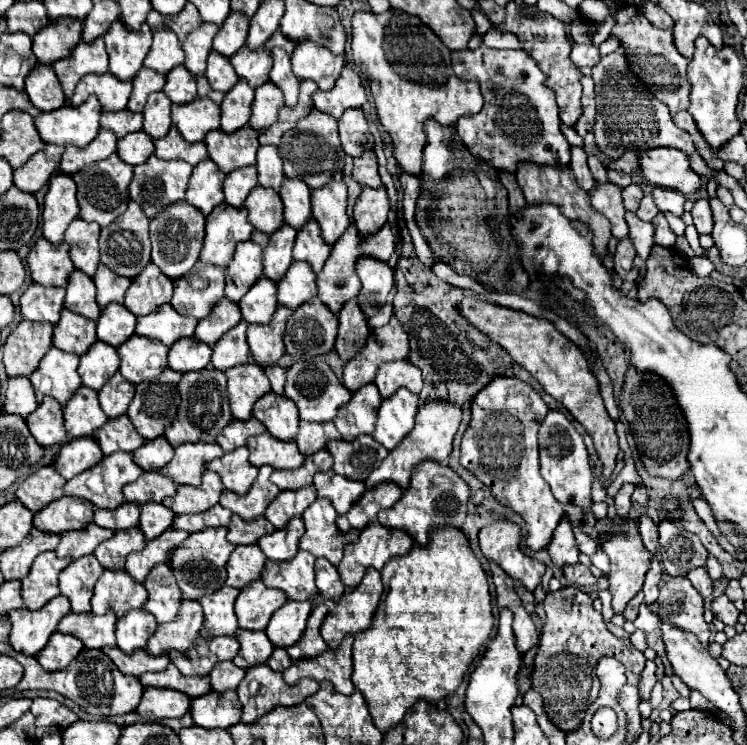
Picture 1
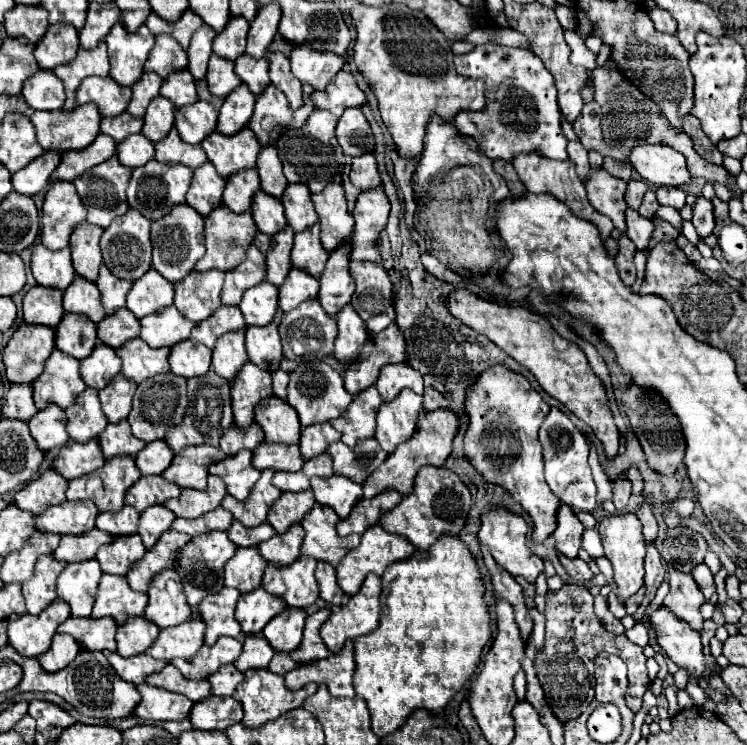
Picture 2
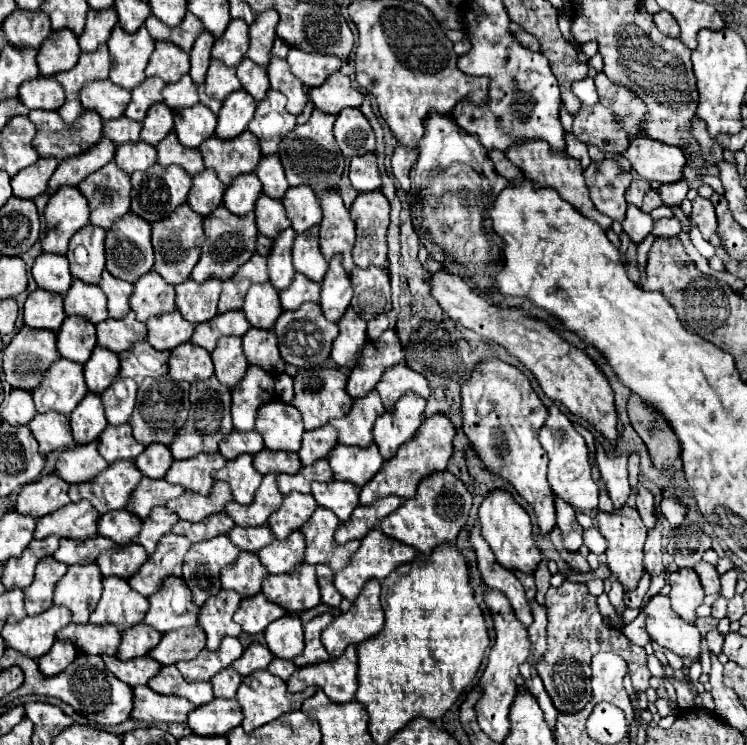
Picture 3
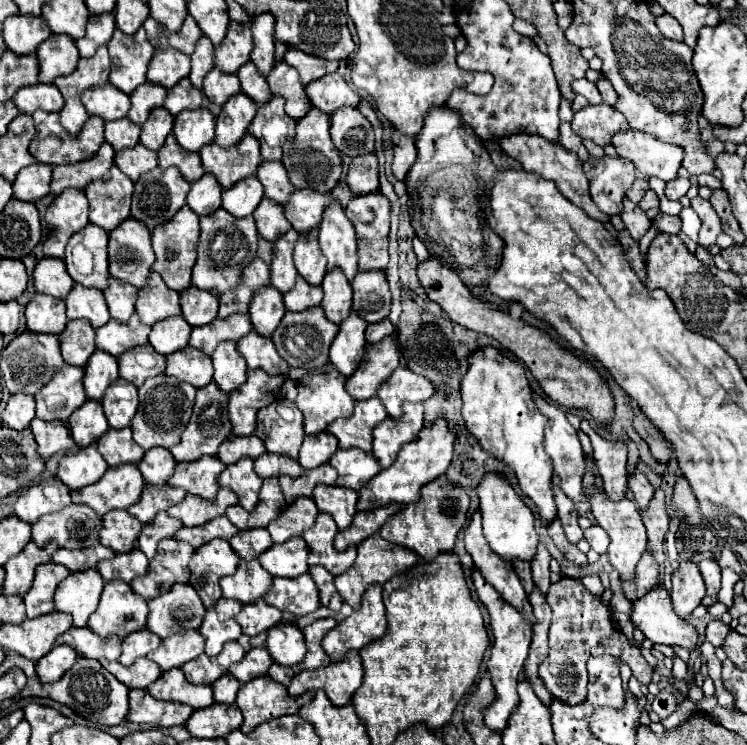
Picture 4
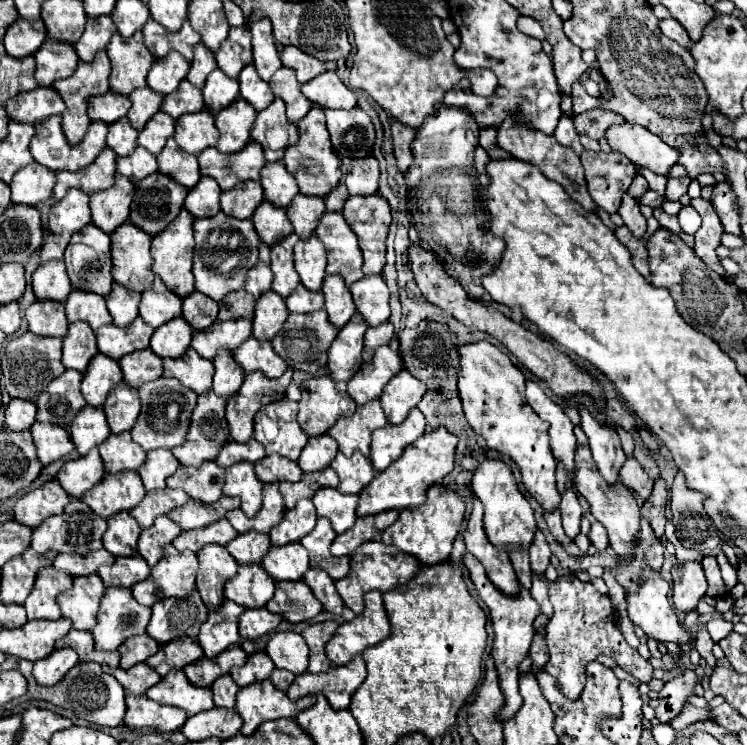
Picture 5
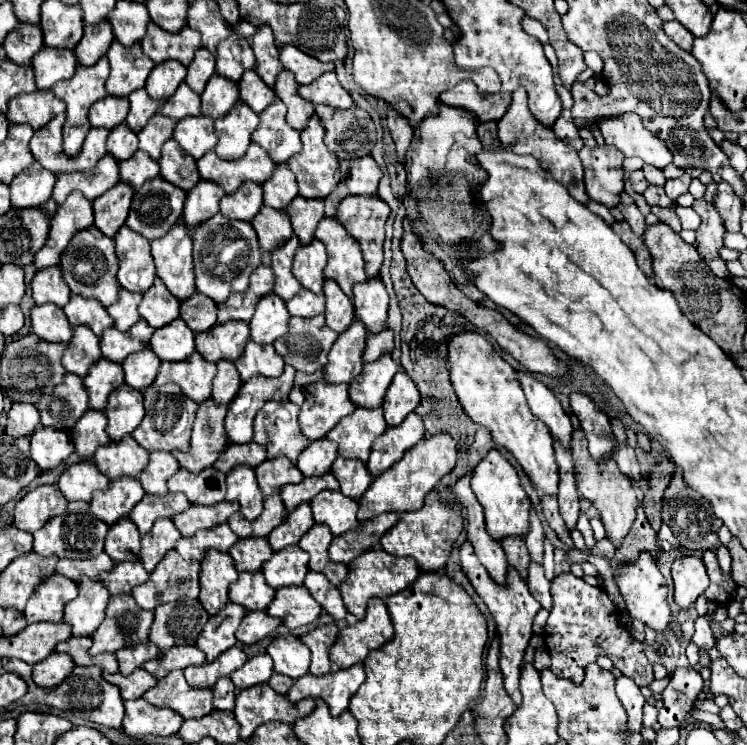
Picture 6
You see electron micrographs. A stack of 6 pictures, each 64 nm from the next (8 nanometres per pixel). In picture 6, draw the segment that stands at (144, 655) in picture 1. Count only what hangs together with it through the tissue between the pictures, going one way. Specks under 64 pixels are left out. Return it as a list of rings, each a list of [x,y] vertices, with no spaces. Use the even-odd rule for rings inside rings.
[[[136,668],[136,670],[134,670],[132,674],[128,674],[128,676],[124,676],[124,674],[120,674],[120,672],[116,672],[116,674],[106,672],[104,678],[112,680],[112,684],[116,684],[116,686],[120,688],[124,700],[142,698],[142,694],[158,682],[158,680],[156,680],[150,672],[146,672],[144,668]]]

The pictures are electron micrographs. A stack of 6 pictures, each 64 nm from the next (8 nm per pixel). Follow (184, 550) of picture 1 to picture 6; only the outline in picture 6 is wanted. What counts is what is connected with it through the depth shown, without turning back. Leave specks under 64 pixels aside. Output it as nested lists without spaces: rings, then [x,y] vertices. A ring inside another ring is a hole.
[[[210,548],[200,562],[200,602],[208,614],[220,612],[228,602],[228,586],[238,578],[232,558]]]

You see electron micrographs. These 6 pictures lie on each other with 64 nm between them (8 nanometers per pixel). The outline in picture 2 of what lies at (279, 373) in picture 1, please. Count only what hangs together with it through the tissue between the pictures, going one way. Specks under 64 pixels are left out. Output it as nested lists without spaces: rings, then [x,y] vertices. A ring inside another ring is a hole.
[[[274,370],[272,372],[272,388],[274,388],[274,394],[282,400],[286,400],[286,386],[288,386],[288,374],[284,370]]]

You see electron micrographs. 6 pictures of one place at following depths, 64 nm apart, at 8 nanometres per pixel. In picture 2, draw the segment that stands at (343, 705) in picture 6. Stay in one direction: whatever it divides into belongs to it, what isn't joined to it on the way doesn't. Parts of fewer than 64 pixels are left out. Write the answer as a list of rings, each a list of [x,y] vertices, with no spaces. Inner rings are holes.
[[[348,640],[340,654],[332,654],[310,664],[300,664],[284,678],[290,690],[302,688],[308,682],[316,682],[326,684],[332,696],[350,698],[352,694],[356,694],[352,686],[352,676],[354,676],[354,644],[352,640]]]

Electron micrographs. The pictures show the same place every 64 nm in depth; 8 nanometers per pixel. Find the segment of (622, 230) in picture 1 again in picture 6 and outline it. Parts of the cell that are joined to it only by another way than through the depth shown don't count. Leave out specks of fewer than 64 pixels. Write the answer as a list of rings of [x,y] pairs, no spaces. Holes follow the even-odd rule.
[[[612,146],[582,148],[580,160],[584,164],[584,184],[588,196],[614,208],[620,202],[620,192],[624,190],[624,154]]]

